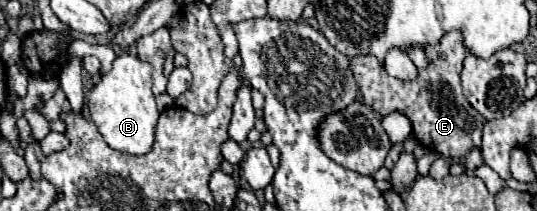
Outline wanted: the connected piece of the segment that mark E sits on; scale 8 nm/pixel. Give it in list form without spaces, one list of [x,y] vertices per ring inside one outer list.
[[[446,33],[446,37],[442,37],[438,45],[430,45],[430,49],[426,49],[426,55],[432,61],[430,67],[420,71],[418,79],[410,83],[390,77],[378,65],[378,59],[370,55],[354,57],[350,61],[350,69],[362,93],[364,105],[372,107],[382,117],[392,111],[406,115],[412,123],[412,135],[422,147],[428,147],[448,159],[462,159],[474,147],[480,147],[480,137],[484,127],[482,115],[476,109],[472,109],[472,105],[462,95],[460,87],[460,71],[462,71],[462,61],[466,57],[462,35]]]

